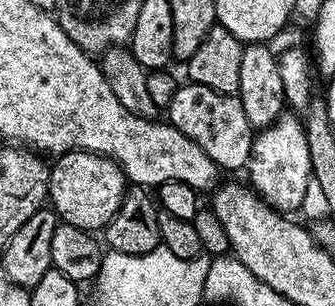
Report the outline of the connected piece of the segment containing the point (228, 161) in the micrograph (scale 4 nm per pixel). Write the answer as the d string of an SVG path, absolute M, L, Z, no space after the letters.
M187 81L179 85L169 106L169 122L185 137L189 137L224 172L242 172L251 156L251 140L253 128L249 117L245 117L245 109L241 105L238 94L226 95L217 93L205 85Z

